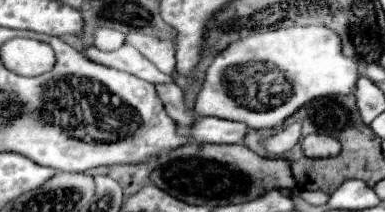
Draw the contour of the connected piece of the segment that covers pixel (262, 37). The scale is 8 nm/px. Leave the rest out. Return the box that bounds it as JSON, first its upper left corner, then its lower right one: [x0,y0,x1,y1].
[195,27,359,129]

